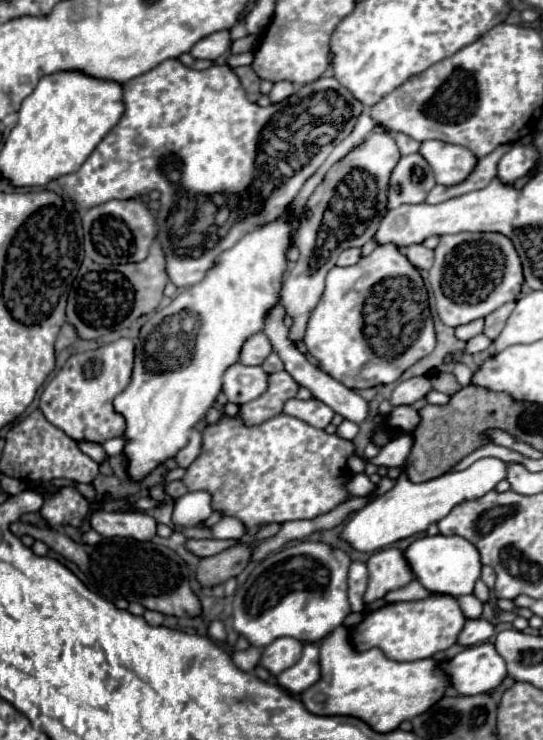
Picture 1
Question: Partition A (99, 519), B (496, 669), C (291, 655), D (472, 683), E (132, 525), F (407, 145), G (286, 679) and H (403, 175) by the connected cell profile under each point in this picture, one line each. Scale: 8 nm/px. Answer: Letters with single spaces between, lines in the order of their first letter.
A E
B D
C
F
G
H

